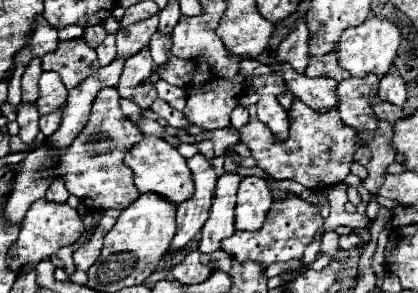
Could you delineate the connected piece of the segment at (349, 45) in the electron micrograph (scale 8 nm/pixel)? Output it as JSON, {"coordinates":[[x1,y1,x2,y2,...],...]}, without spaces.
{"coordinates":[[366,19,362,25,358,27,350,27,342,33,340,43,338,43,338,63,342,69,346,69,352,77,366,77,370,73,384,77,386,73,390,73,394,59,396,59,396,51,400,47,400,31,394,23,386,21,386,19]]}

